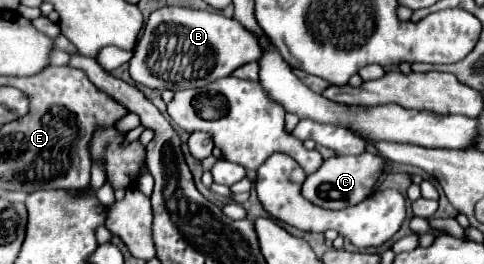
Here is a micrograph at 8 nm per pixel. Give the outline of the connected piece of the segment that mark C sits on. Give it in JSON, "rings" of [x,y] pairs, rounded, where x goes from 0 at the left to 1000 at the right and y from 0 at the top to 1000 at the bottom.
{"rings":[[[750,576],[742,591],[684,591],[663,621],[663,636],[651,659],[634,667],[622,727],[638,765],[663,788],[709,795],[717,780],[750,765],[771,727],[771,705],[791,652],[795,652],[795,598],[783,583]]]}

